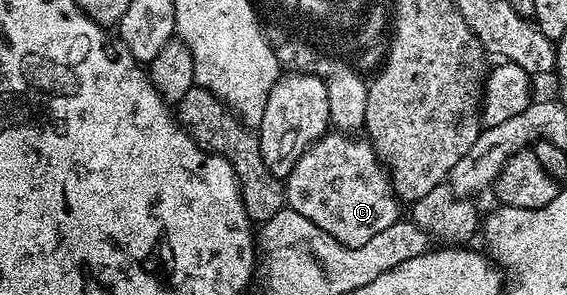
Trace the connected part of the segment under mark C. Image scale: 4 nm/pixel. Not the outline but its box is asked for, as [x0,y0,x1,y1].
[286,132,402,247]

